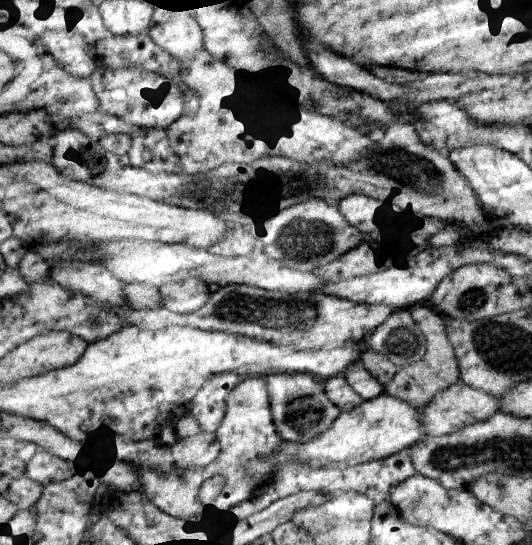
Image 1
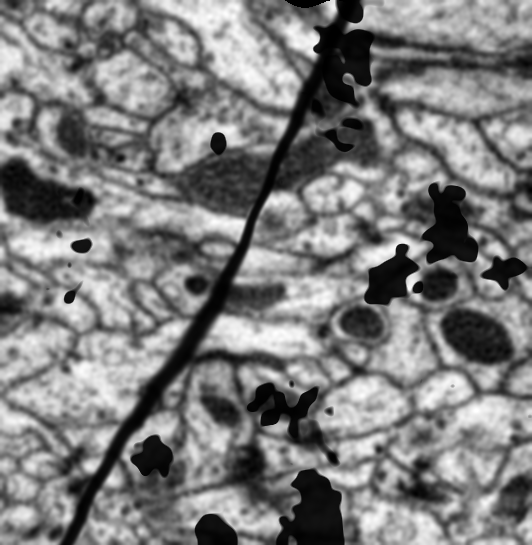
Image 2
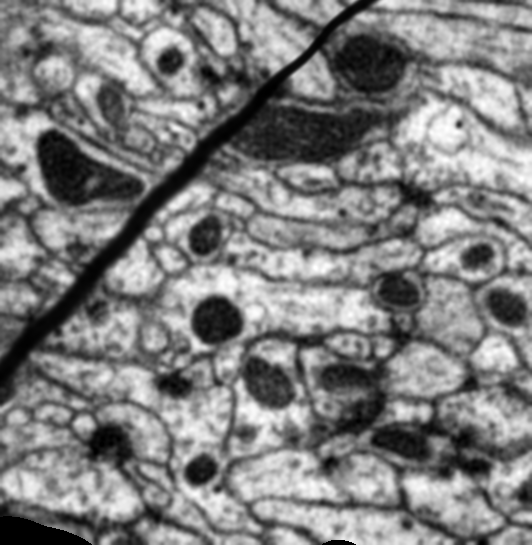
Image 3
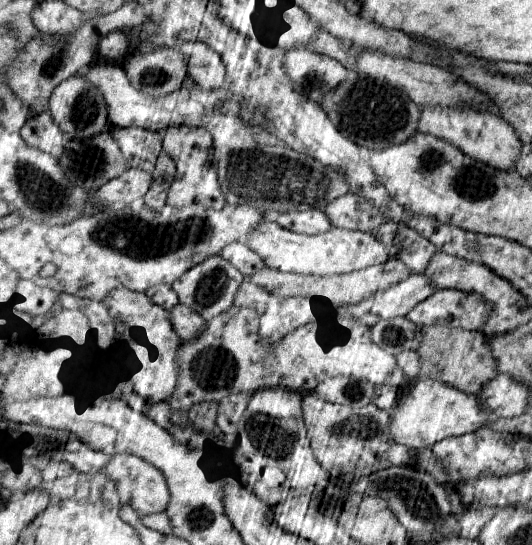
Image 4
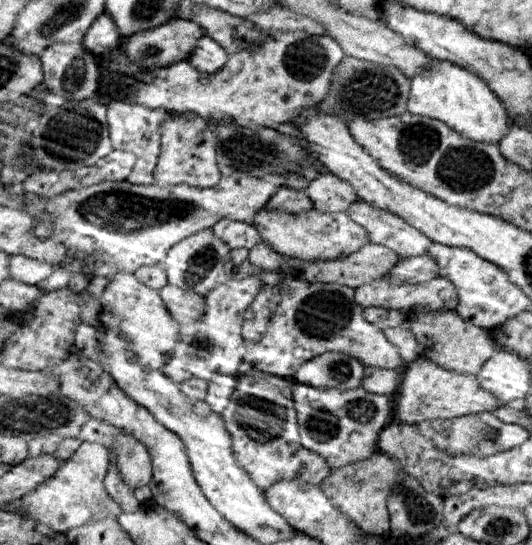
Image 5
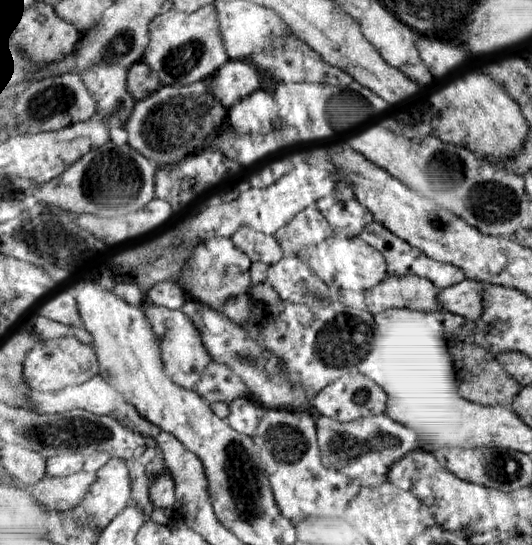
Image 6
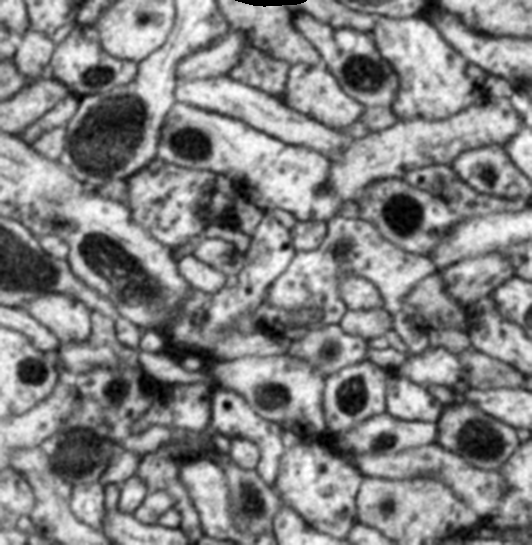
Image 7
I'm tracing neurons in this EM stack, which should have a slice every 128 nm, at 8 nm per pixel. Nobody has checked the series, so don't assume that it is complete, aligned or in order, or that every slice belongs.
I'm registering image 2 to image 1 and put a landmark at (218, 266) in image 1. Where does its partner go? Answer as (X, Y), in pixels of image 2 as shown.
(208, 262)

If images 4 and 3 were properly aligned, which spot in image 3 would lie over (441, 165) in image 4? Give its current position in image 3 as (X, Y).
(441, 114)

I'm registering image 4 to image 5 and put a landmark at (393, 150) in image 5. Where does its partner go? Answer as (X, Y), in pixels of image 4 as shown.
(403, 168)

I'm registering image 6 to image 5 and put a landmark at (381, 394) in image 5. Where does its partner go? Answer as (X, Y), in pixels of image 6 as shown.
(400, 423)

